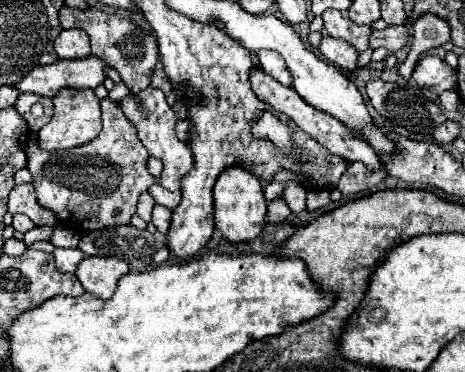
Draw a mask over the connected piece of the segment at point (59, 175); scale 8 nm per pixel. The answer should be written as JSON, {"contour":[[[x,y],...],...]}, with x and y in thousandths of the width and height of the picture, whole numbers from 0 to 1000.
{"contour":[[[222,263],[217,296],[222,349],[183,392],[135,409],[97,409],[80,387],[62,387],[54,398],[62,435],[58,452],[71,468],[80,543],[118,570],[123,591],[174,629],[230,608],[277,602],[299,527],[333,495],[329,473],[316,462],[316,409],[295,376],[286,333],[260,306],[256,280]]]}

